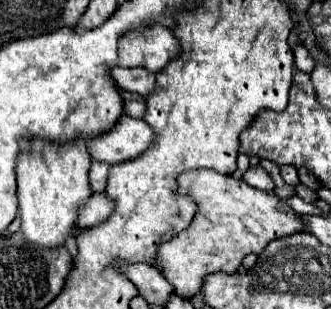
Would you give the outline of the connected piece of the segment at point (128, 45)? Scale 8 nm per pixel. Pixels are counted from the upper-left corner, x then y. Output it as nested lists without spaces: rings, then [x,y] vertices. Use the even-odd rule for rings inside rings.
[[[152,26],[152,30],[140,34],[126,34],[120,38],[118,46],[120,66],[134,68],[142,66],[152,72],[160,72],[168,62],[182,54],[180,40],[174,36],[172,28]]]

